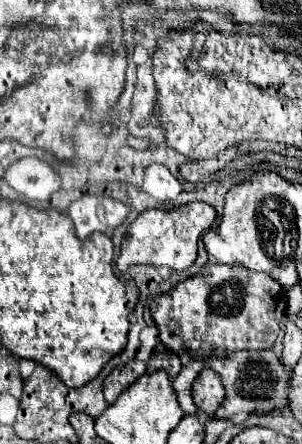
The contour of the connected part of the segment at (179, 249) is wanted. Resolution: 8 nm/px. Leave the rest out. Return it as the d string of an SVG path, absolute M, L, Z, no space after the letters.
M189 203L179 209L143 211L123 235L121 255L117 259L117 269L125 273L133 265L151 265L151 267L169 267L171 271L185 271L197 259L197 241L203 231L207 231L215 221L215 209L207 203Z

